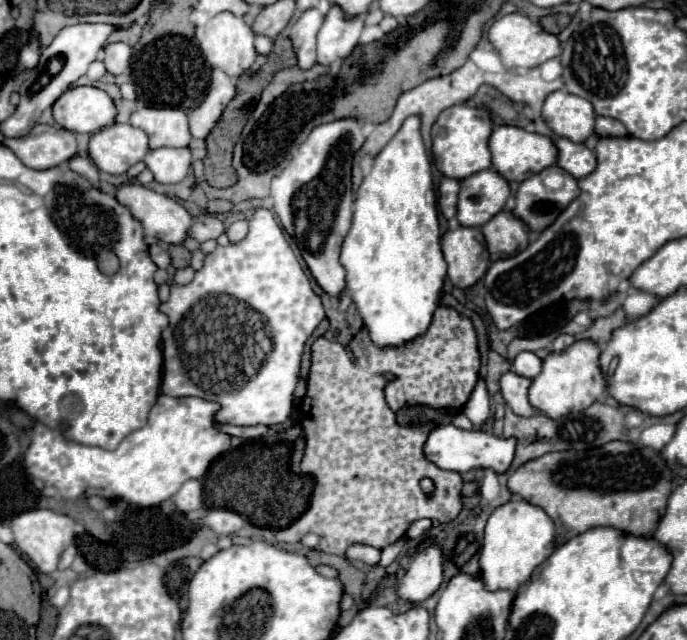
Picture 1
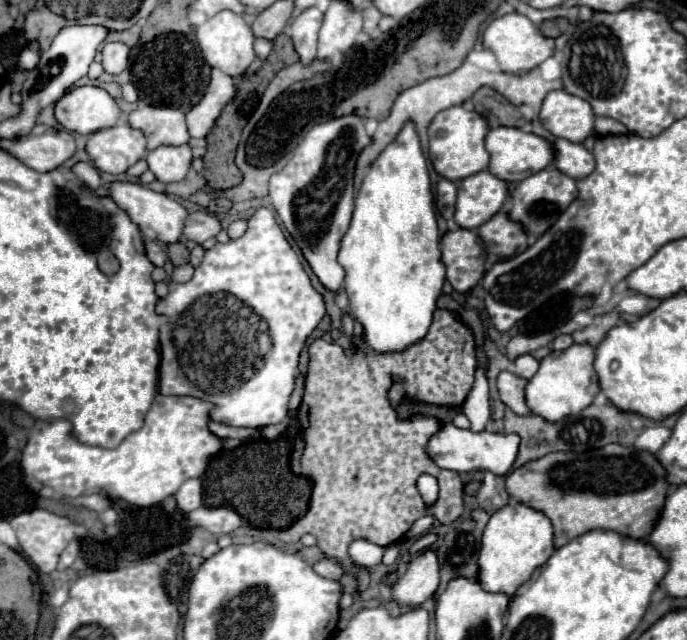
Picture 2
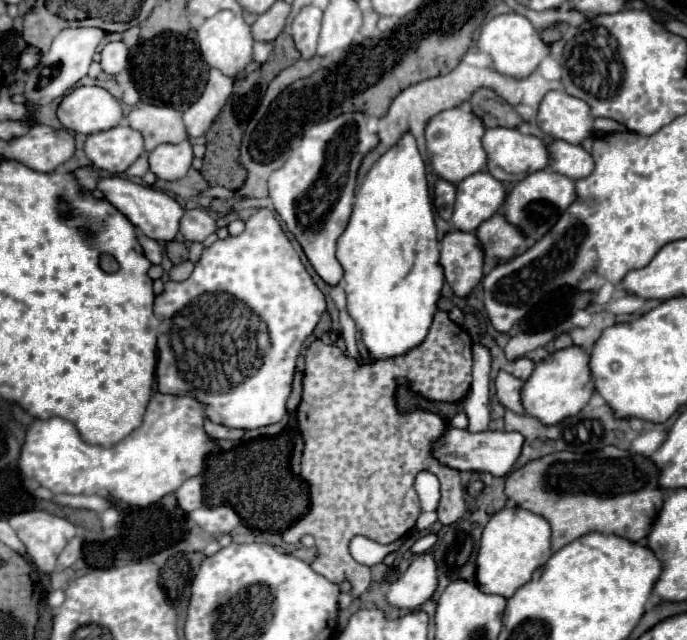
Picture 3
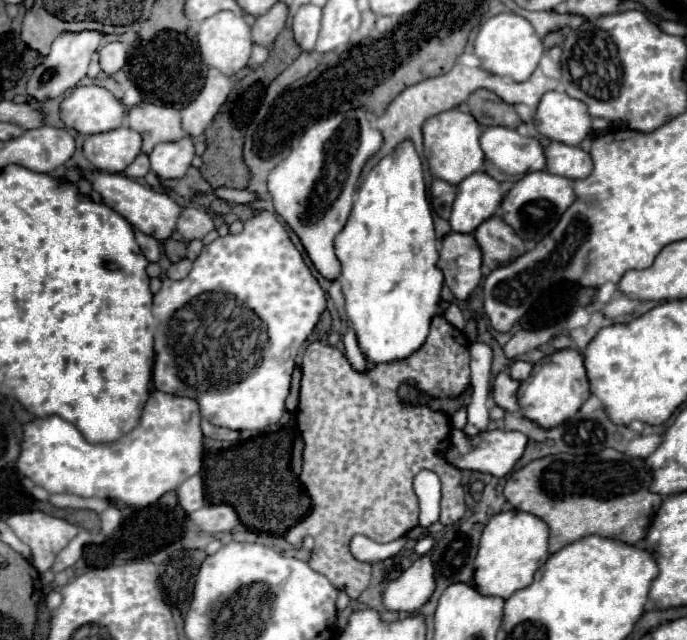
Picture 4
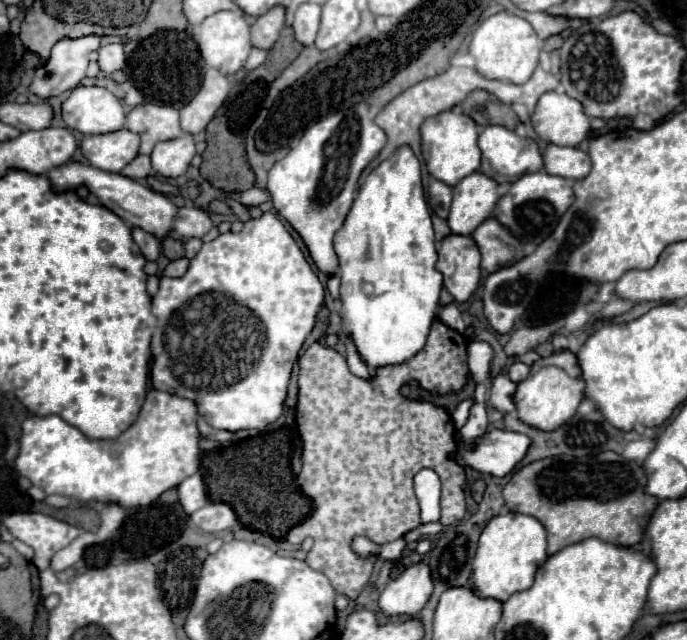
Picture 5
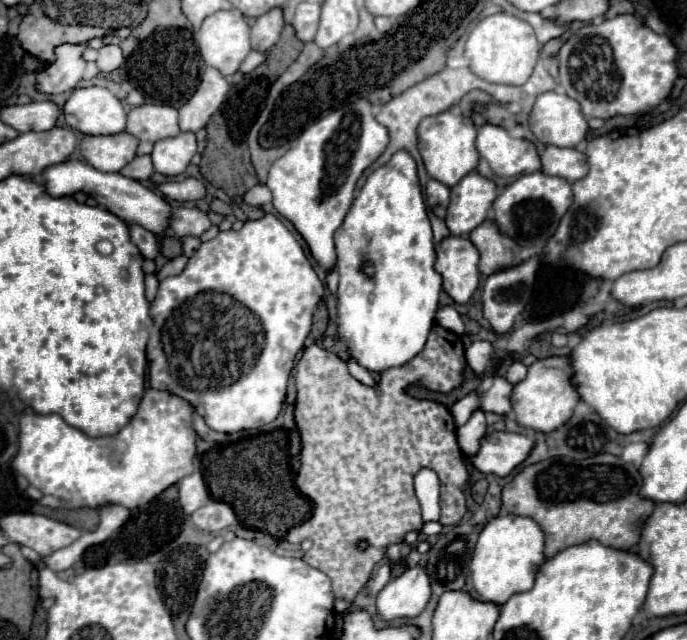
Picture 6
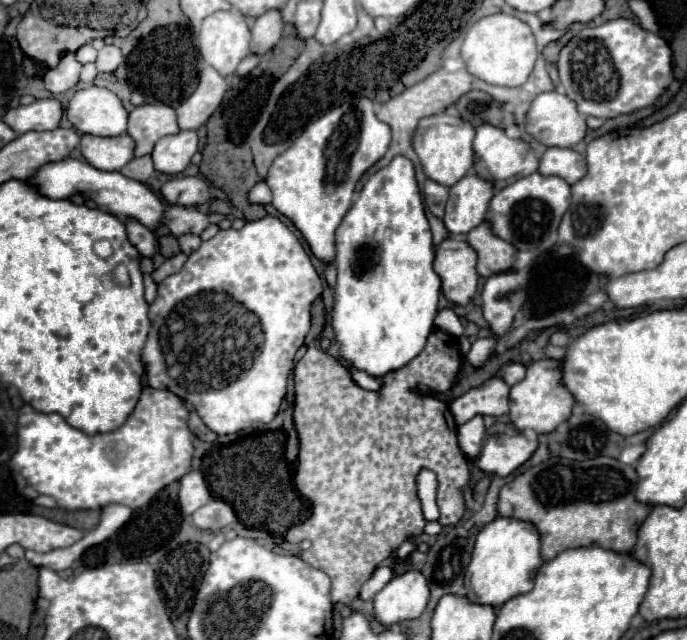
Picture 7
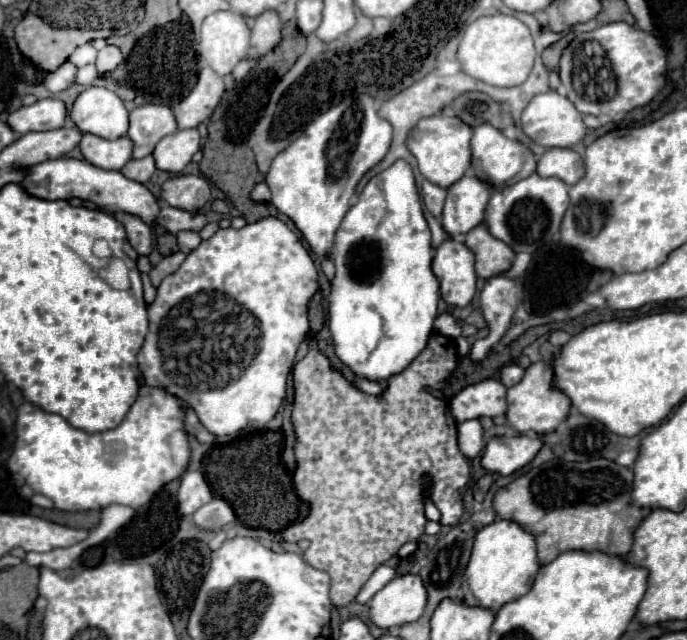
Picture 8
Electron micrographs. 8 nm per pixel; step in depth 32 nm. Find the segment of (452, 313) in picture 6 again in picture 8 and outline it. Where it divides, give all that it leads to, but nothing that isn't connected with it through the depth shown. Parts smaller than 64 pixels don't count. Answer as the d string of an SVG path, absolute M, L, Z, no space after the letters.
M444 312L436 318L434 322L434 330L436 332L442 332L444 336L450 336L450 338L458 338L462 334L462 328L458 324L458 320L450 314L450 312Z

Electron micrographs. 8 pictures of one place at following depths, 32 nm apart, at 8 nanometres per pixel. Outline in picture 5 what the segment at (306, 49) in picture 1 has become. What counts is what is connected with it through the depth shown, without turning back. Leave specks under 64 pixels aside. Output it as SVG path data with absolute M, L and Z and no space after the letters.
M302 4L292 22L294 36L302 46L312 46L320 28L320 6L318 4Z

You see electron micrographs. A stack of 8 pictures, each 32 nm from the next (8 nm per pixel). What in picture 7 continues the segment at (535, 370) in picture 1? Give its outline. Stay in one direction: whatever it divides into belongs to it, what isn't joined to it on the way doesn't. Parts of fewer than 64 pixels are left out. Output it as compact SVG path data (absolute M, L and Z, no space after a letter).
M508 364L508 366L502 368L502 378L510 386L514 386L516 382L520 382L524 376L526 376L526 366L524 364Z

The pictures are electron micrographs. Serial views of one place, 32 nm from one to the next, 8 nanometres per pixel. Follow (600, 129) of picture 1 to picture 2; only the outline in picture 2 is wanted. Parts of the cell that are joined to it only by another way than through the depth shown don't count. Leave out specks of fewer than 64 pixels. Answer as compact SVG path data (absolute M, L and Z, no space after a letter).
M596 118L596 126L594 126L596 134L600 136L608 136L608 134L614 134L614 136L620 136L620 134L626 134L626 126L614 118Z

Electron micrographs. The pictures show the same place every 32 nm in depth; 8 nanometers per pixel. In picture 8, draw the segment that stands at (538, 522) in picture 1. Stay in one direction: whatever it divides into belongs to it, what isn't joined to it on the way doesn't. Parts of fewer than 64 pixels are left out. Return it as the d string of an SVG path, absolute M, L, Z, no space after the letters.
M500 518L484 526L476 534L472 558L464 574L464 586L468 584L472 592L468 604L484 606L490 608L492 612L498 612L502 604L516 600L518 596L524 596L532 588L538 568L540 568L540 560L536 550L536 538L528 530L524 530L518 522Z

